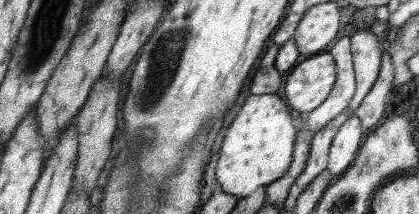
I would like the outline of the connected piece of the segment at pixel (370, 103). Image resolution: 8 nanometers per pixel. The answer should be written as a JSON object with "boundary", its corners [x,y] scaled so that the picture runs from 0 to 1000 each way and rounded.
{"boundary":[[[916,238],[909,262],[909,304],[902,369],[888,421],[857,505],[850,505],[850,547],[869,607],[895,589],[916,542],[924,481],[933,463],[936,383],[940,379],[940,304],[933,238]]]}

